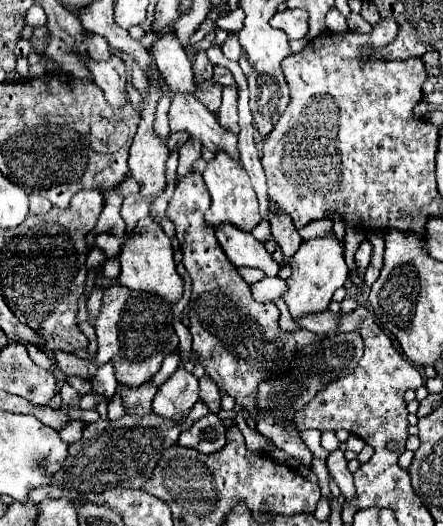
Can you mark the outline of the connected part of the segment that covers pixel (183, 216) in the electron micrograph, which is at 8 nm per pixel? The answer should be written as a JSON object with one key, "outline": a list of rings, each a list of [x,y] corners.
{"outline":[[[190,171],[186,175],[178,175],[166,215],[176,227],[182,265],[192,279],[192,297],[188,303],[190,333],[194,339],[192,349],[198,353],[198,361],[206,367],[206,375],[210,375],[220,389],[256,417],[254,397],[258,393],[258,383],[286,369],[286,363],[292,361],[296,349],[316,341],[316,335],[302,329],[292,333],[282,331],[278,327],[278,307],[254,301],[250,285],[240,277],[238,269],[230,265],[214,237],[214,229],[210,229],[204,221],[208,207],[210,193],[202,173]]]}

